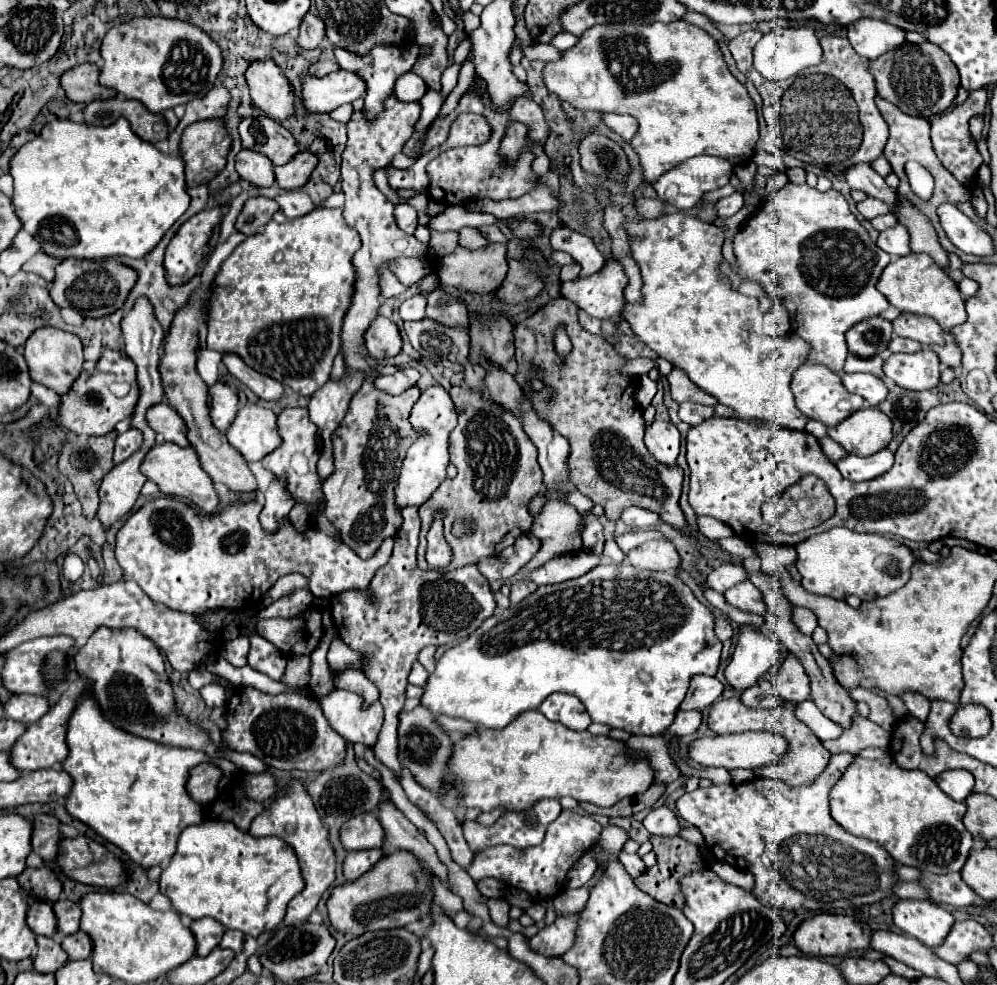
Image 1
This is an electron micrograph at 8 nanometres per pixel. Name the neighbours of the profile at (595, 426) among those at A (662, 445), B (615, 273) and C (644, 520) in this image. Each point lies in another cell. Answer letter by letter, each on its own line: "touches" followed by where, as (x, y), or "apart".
A: touches (653, 455)
B: touches (571, 301)
C: touches (644, 508)

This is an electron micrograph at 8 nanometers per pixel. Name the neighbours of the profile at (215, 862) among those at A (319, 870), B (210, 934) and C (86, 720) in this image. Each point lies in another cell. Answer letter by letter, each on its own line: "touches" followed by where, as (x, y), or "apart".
A: touches (298, 866)
B: touches (213, 919)
C: touches (179, 836)

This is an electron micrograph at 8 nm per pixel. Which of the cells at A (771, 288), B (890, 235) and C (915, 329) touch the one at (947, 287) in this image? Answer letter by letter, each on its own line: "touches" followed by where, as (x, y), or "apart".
A: touches (879, 279)
B: touches (901, 256)
C: touches (928, 316)

